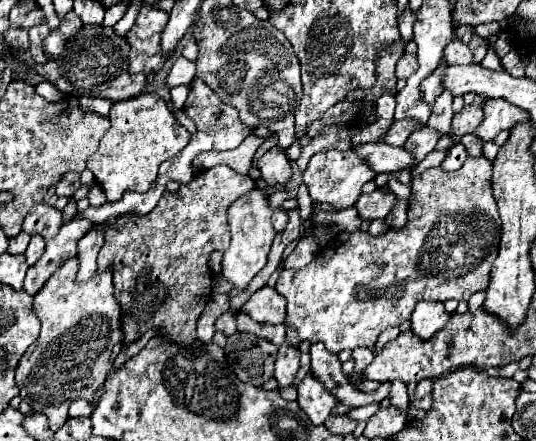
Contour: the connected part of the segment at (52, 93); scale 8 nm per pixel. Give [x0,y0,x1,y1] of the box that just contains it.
[35,82,65,102]

